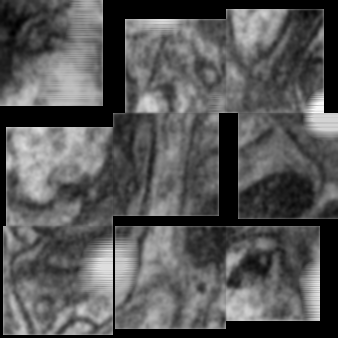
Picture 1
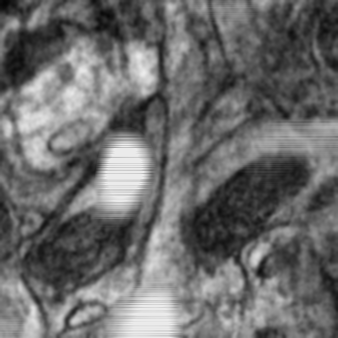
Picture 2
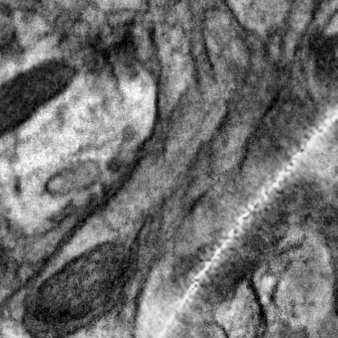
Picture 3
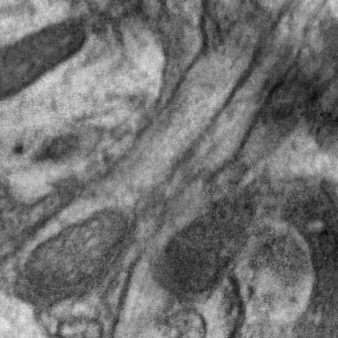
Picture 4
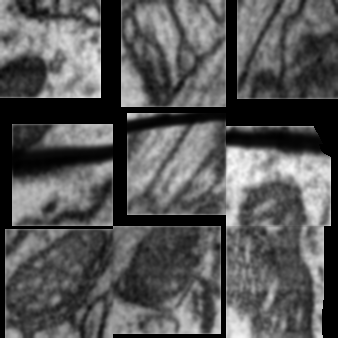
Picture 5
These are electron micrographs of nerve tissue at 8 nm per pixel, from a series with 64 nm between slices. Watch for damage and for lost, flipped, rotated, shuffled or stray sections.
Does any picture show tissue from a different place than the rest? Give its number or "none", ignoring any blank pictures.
none

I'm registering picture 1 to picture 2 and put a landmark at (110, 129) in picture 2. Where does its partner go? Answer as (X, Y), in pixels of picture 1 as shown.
(109, 165)

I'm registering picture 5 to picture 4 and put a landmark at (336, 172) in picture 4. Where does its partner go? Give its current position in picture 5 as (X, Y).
(300, 176)

